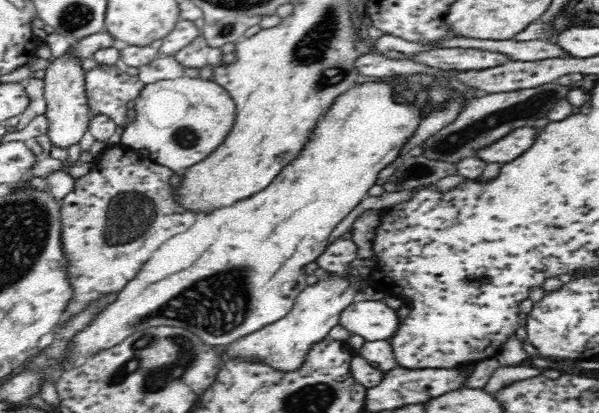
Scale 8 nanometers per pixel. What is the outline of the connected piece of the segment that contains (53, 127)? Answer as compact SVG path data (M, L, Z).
M62 55L48 64L43 76L43 96L46 101L45 117L48 119L47 135L52 146L67 149L79 144L85 132L89 130L92 114L88 108L86 87L84 86L85 71L78 59Z

